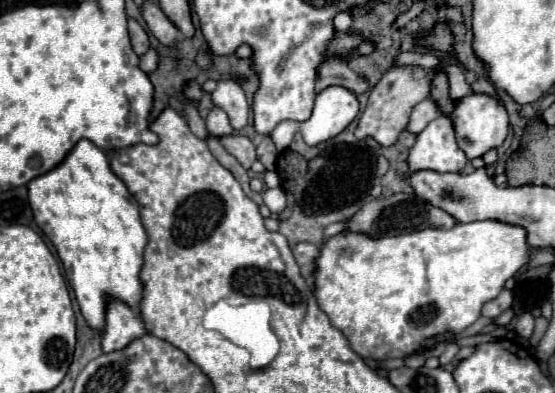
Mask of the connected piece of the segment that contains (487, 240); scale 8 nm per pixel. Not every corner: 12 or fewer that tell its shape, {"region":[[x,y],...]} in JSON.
{"region":[[503,221],[321,245],[315,295],[385,361],[473,325],[531,261]]}

